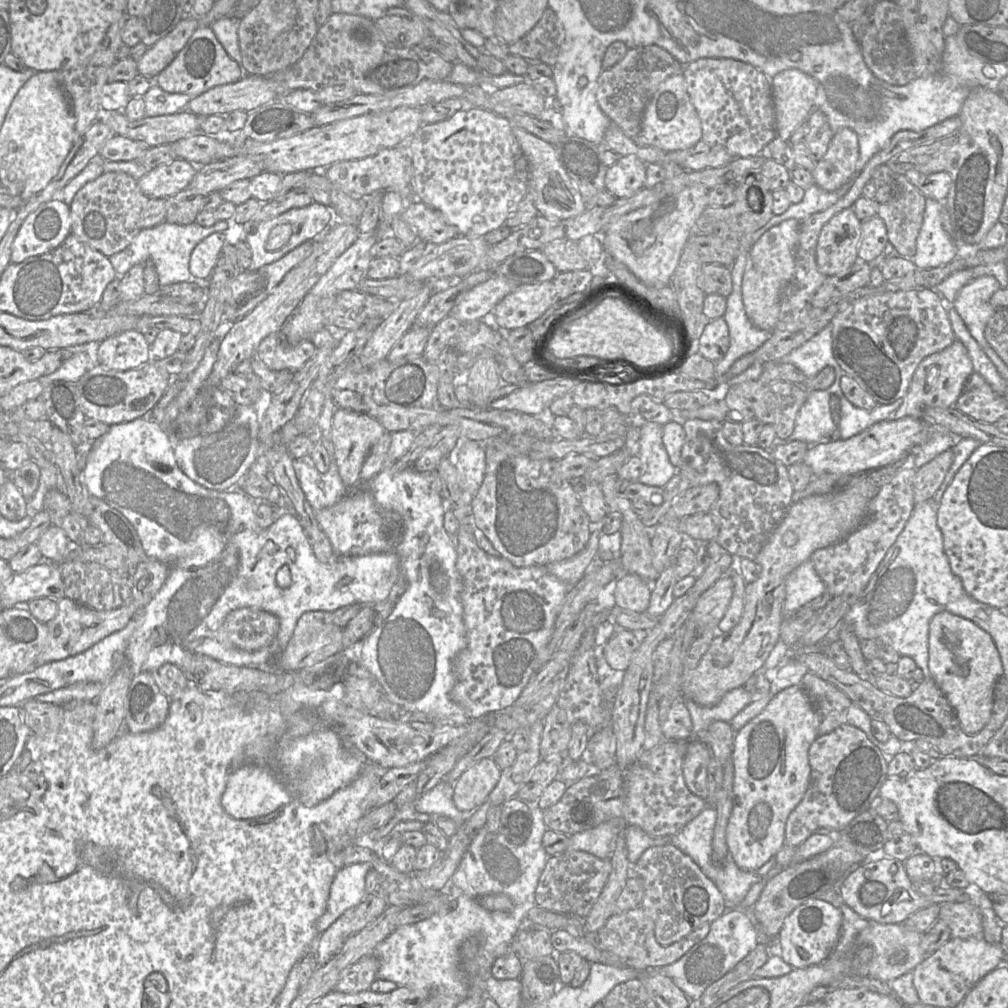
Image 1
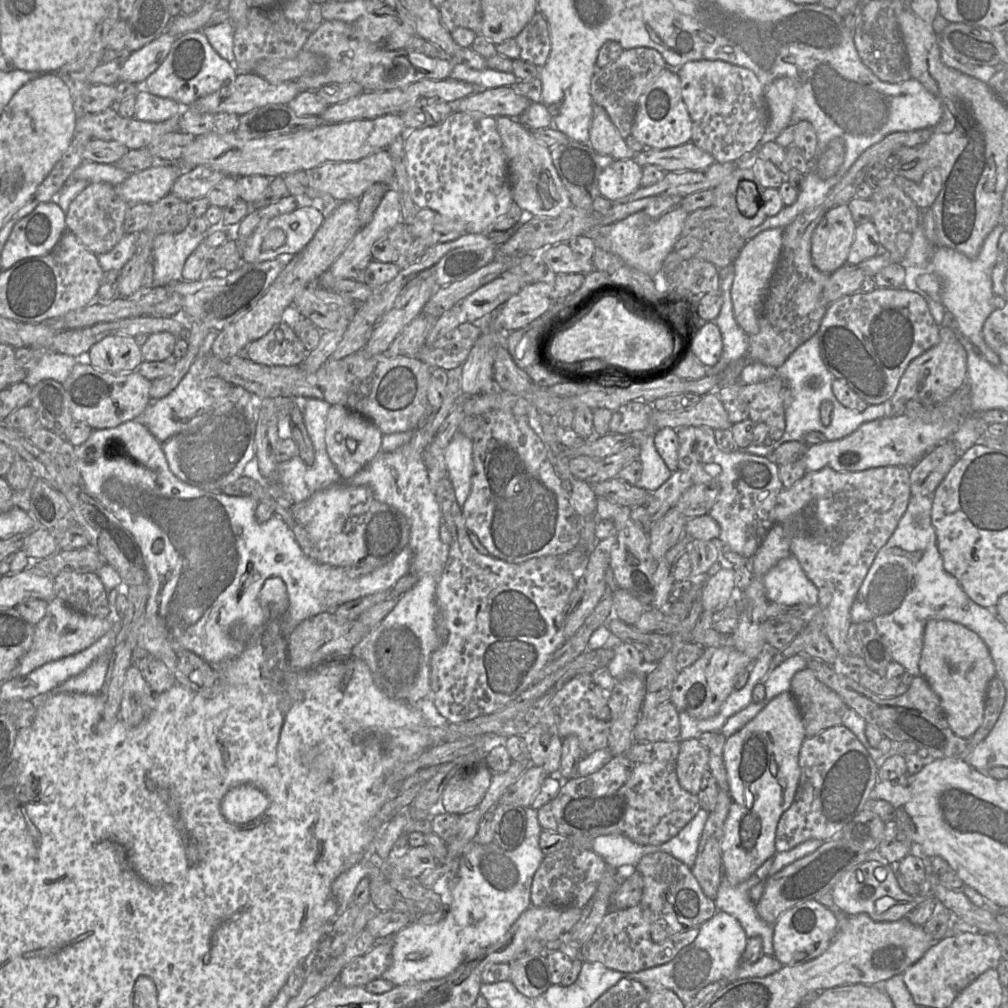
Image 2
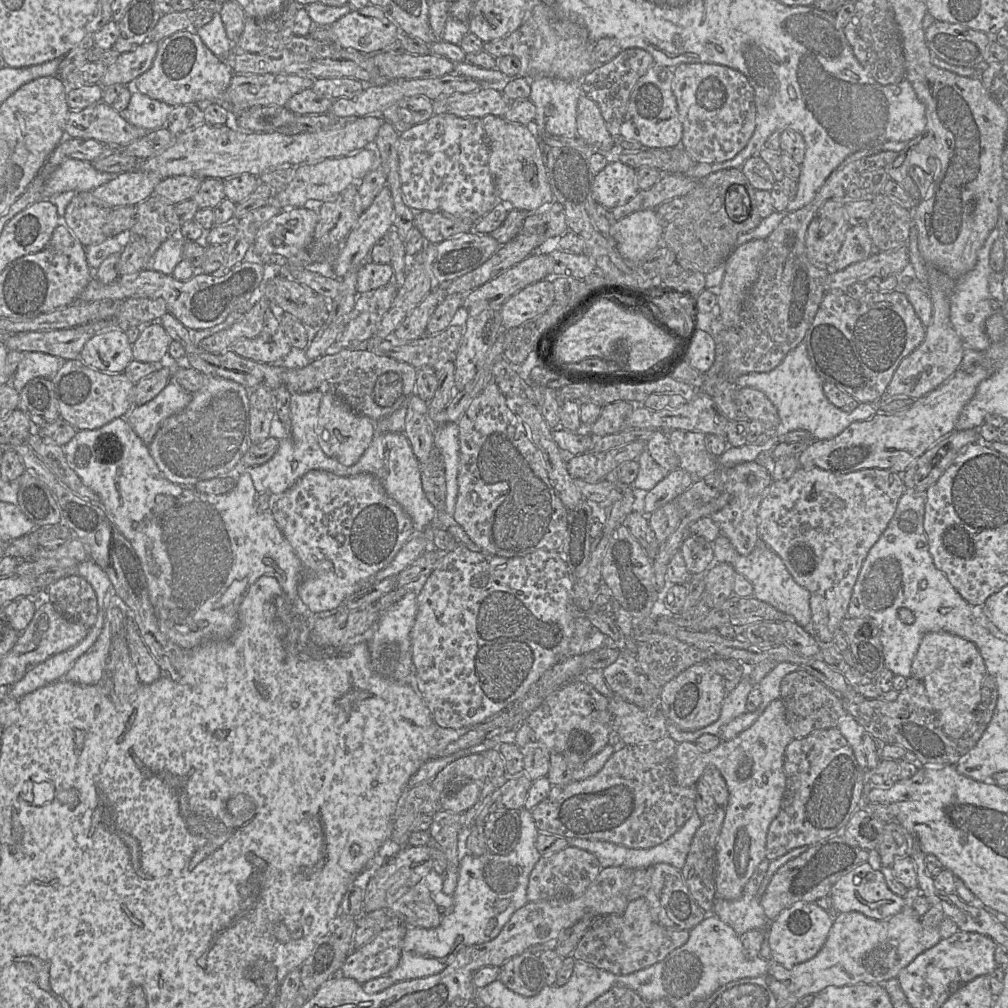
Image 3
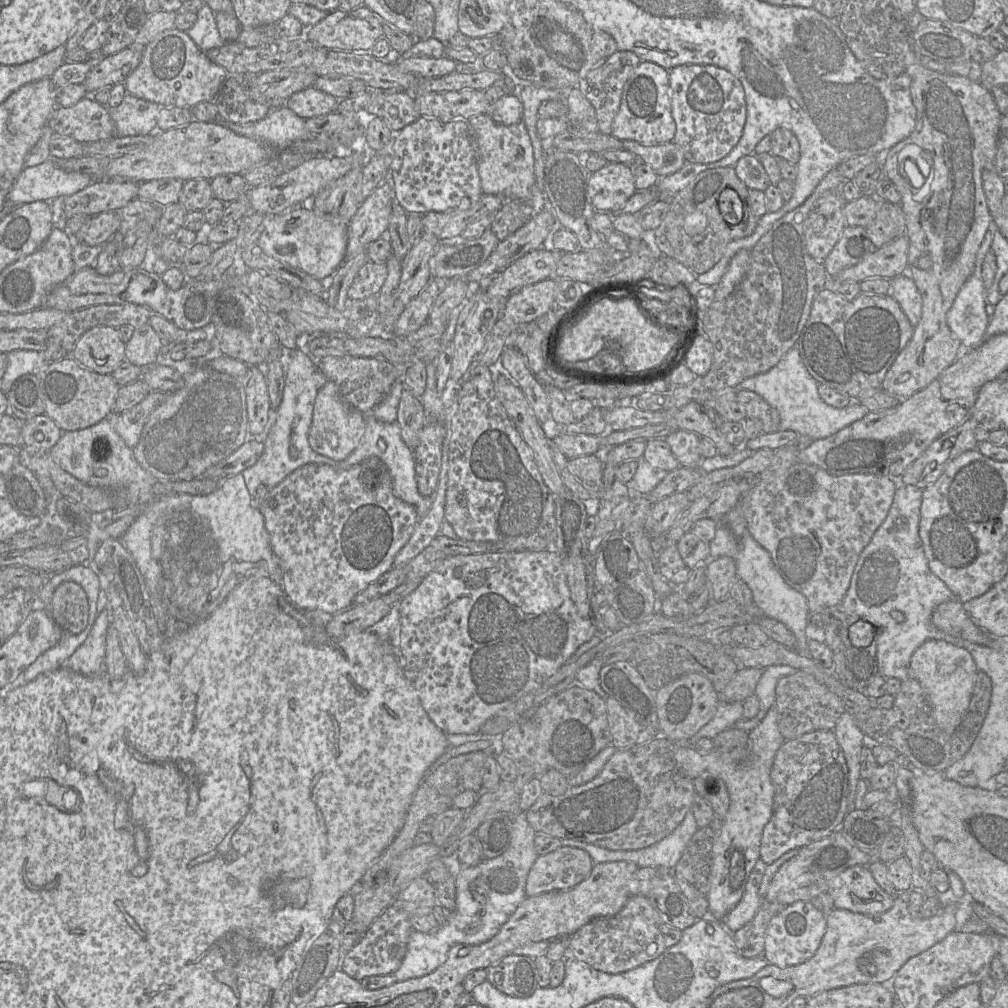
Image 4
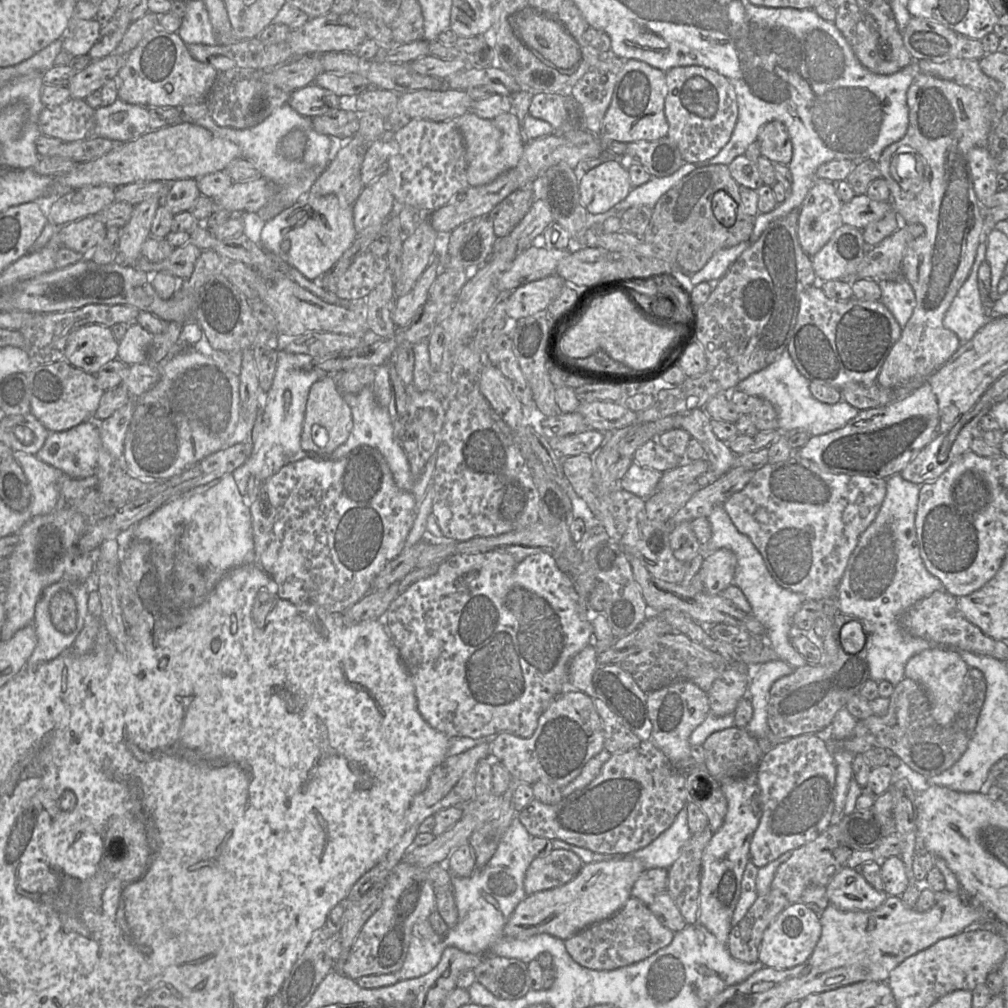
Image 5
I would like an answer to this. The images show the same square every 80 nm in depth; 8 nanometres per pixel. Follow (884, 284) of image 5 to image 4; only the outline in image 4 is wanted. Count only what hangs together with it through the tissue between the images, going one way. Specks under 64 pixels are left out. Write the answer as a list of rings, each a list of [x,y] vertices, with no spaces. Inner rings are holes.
[[[902,273],[892,278],[890,283],[889,295],[898,302],[911,325],[915,326],[921,318],[923,300],[914,281]]]

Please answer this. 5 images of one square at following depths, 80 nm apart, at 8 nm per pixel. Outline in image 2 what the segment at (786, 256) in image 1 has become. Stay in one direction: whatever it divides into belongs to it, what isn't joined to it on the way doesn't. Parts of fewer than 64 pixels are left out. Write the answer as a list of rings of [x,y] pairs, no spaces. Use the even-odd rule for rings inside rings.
[[[773,228],[763,231],[747,241],[733,262],[734,280],[731,288],[733,313],[737,324],[748,335],[756,334],[759,330],[758,318],[780,259],[783,229]]]

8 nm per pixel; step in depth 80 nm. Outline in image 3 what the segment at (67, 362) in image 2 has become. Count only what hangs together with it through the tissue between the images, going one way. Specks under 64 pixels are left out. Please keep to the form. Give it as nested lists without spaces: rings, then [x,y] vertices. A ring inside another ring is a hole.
[[[21,351],[22,360],[19,362],[9,382],[16,390],[35,377],[53,377],[62,367],[65,359],[43,352]]]

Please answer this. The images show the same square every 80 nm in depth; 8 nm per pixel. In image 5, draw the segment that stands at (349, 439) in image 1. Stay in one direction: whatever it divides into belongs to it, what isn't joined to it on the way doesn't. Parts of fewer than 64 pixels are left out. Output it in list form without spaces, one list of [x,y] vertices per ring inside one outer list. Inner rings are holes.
[[[326,375],[309,391],[301,433],[301,448],[307,452],[331,453],[346,442],[353,428],[352,412],[335,379]]]

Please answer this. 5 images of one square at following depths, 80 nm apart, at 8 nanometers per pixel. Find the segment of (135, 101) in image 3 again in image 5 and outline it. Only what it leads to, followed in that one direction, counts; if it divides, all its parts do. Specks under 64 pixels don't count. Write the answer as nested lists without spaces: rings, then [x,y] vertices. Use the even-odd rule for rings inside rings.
[[[117,98],[109,106],[95,109],[94,137],[128,142],[149,131],[149,107]]]

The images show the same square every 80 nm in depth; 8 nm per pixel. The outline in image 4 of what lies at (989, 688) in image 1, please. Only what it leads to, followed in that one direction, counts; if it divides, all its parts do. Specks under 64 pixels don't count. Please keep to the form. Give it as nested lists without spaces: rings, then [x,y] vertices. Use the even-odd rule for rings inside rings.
[[[929,639],[917,648],[908,669],[909,678],[920,683],[937,725],[946,733],[952,733],[961,723],[969,707],[978,672],[973,657],[965,648],[939,639]]]

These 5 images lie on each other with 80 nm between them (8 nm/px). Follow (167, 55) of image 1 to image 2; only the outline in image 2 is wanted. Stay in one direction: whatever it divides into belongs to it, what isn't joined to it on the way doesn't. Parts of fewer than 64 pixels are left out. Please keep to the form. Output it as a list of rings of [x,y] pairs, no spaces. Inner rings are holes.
[[[165,32],[141,49],[131,52],[128,59],[120,65],[118,74],[119,81],[130,82],[133,84],[142,83],[143,81],[145,81],[148,76],[155,72],[165,60],[174,41],[178,36],[180,35],[173,35]]]

